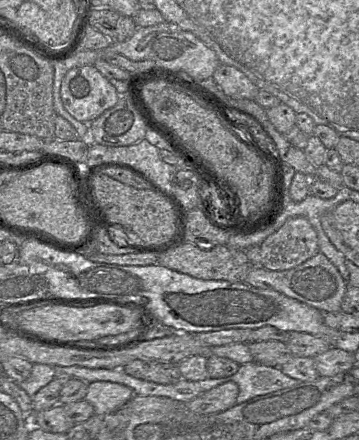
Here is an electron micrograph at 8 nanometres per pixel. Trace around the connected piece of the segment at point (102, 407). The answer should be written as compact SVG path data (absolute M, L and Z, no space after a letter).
M94 381L88 384L85 400L94 408L94 414L103 415L117 411L132 397L134 391L119 383Z

